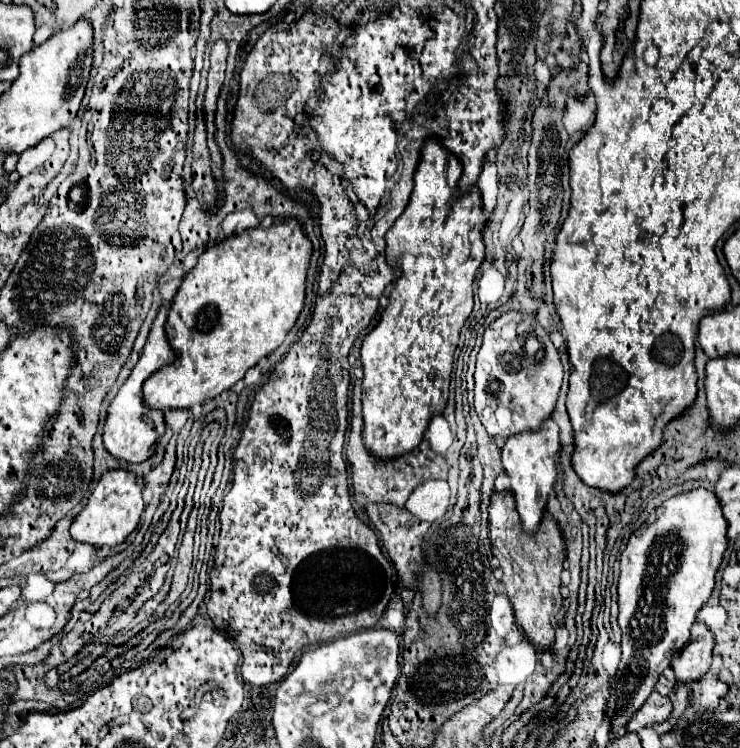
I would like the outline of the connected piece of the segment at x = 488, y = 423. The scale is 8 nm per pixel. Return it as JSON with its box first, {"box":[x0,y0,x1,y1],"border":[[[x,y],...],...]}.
{"box":[475,312,563,438],"border":[[[507,312],[483,334],[475,370],[475,410],[493,438],[537,432],[551,418],[563,382],[563,366],[555,346],[535,316]]]}

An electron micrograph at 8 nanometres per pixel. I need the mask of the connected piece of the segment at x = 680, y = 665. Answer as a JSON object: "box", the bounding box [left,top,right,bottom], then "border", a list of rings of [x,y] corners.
{"box":[671,624,713,684],"border":[[[703,624],[691,626],[691,638],[687,646],[673,658],[671,668],[675,670],[677,684],[693,684],[699,676],[707,674],[711,668],[713,654],[713,634]]]}

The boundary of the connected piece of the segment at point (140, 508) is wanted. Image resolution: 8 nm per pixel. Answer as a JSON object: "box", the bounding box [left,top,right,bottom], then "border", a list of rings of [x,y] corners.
{"box":[71,468,145,546],"border":[[[125,468],[107,470],[97,482],[95,490],[89,496],[87,506],[79,512],[79,516],[71,524],[71,536],[79,542],[87,542],[91,546],[117,546],[121,544],[139,524],[141,514],[145,512],[143,486],[137,482],[137,476]]]}

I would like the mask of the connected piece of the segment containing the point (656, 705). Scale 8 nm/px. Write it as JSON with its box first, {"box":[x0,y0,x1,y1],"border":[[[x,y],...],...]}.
{"box":[627,692,673,732],"border":[[[653,692],[649,696],[649,700],[643,704],[643,708],[633,716],[633,720],[627,724],[627,732],[637,732],[645,726],[651,726],[651,724],[661,724],[665,720],[669,720],[673,712],[673,706],[671,706],[671,700]]]}

